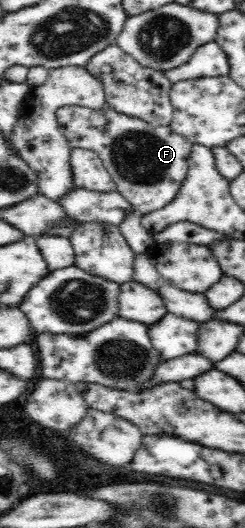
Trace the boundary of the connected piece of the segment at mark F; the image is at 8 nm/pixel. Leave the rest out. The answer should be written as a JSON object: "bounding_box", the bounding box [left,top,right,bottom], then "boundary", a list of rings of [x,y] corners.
{"bounding_box":[57,105,192,216],"boundary":[[[79,105],[61,107],[57,109],[57,120],[60,123],[61,133],[67,138],[69,146],[95,151],[112,176],[117,185],[117,192],[129,200],[131,206],[142,216],[162,209],[177,195],[181,185],[187,177],[189,161],[192,153],[192,144],[179,135],[170,126],[147,123],[143,119],[134,118],[106,107],[95,111]]]}

